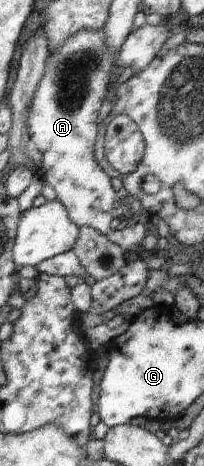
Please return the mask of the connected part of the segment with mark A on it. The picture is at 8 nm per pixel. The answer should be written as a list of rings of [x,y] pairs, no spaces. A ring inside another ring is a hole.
[[[103,29],[77,32],[56,52],[52,54],[48,52],[46,66],[44,67],[44,78],[35,94],[28,115],[28,126],[36,149],[43,155],[42,169],[44,169],[44,176],[42,179],[56,192],[55,200],[63,205],[70,220],[74,221],[78,227],[92,227],[111,243],[118,245],[124,252],[130,252],[141,246],[141,242],[146,235],[147,224],[142,225],[142,223],[133,220],[125,225],[124,229],[113,227],[112,205],[121,194],[112,189],[111,178],[102,171],[93,157],[98,125],[96,119],[98,119],[98,112],[105,98],[105,92],[112,81],[110,73],[114,69],[114,58],[114,55],[107,49]]]

